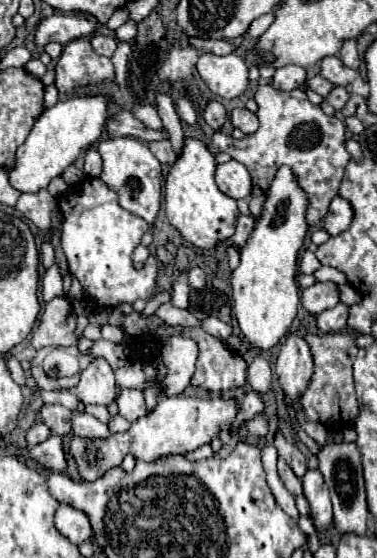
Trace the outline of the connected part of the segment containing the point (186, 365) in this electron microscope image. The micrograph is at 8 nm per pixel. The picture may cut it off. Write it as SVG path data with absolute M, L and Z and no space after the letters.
M173 335L159 343L159 359L165 363L167 375L163 379L163 393L177 397L189 385L197 361L197 345L193 339Z

